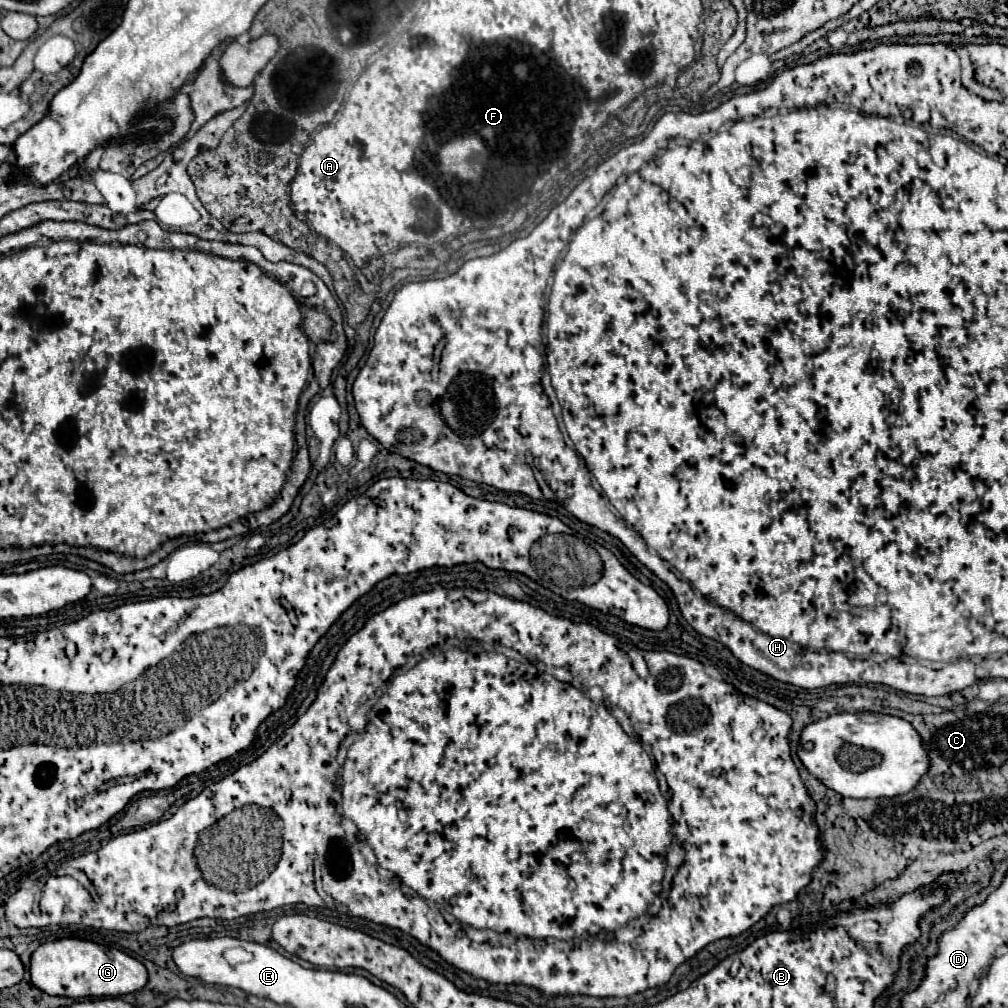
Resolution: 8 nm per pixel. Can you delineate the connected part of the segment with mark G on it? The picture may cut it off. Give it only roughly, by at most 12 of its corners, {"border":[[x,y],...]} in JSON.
{"border":[[84,939],[42,943],[48,995],[118,997],[148,983],[128,953]]}

